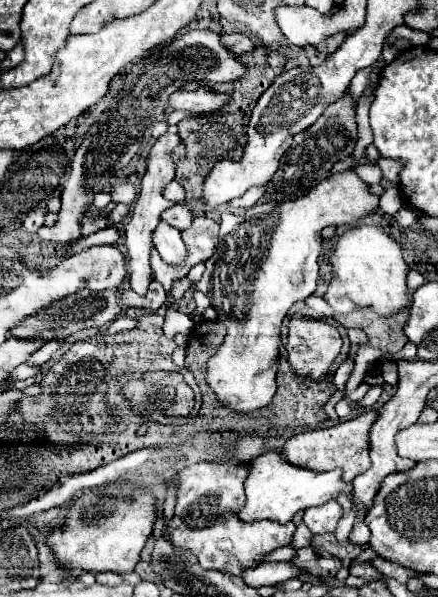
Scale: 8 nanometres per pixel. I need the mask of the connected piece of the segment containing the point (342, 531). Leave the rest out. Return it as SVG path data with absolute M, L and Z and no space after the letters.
M355 507L351 509L351 513L347 513L347 515L341 517L341 521L339 521L337 529L335 529L335 535L337 535L339 541L345 541L349 537L349 533L353 529L353 523L355 523L355 517L357 517L357 509Z

